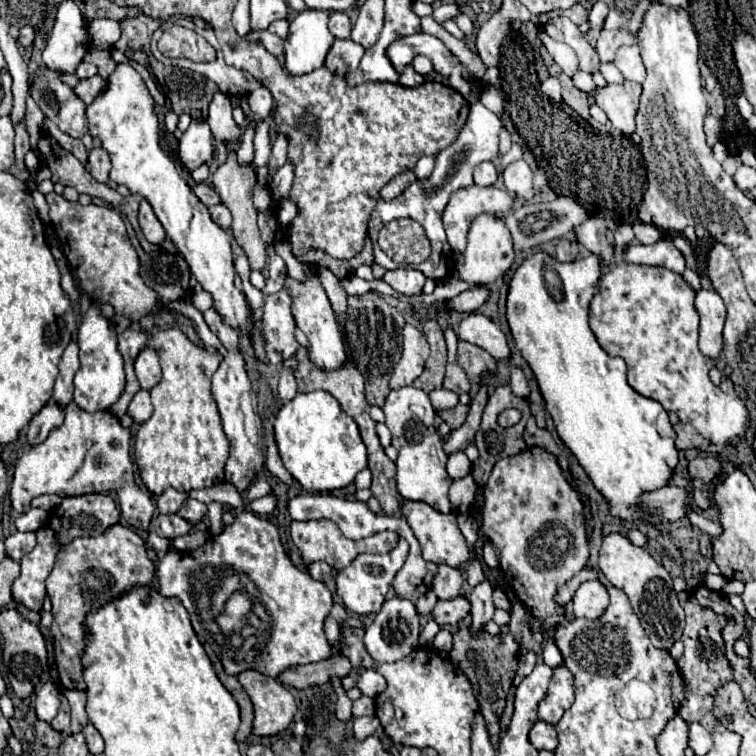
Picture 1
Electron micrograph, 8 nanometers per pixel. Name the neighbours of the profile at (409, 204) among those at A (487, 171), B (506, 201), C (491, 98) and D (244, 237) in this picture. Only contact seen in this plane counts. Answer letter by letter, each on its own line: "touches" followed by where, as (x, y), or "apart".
A: touches (477, 165)
B: touches (442, 214)
C: touches (488, 108)
D: apart

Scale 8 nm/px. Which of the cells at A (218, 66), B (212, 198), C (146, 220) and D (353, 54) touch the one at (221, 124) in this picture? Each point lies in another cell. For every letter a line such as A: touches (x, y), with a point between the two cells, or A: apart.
A: touches (225, 93)
B: apart
C: apart
D: apart

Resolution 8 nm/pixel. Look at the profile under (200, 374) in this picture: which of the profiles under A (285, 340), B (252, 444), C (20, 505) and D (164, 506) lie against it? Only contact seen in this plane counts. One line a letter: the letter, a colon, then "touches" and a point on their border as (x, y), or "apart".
A: apart
B: touches (220, 418)
C: touches (133, 459)
D: touches (174, 489)

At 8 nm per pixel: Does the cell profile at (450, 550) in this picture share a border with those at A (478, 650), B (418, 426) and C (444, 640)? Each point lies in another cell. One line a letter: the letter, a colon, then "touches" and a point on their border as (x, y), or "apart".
A: apart
B: touches (429, 505)
C: apart

